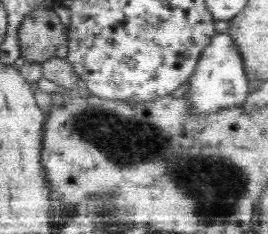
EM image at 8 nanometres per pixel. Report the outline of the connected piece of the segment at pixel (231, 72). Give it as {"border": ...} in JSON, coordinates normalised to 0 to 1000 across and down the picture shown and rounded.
{"border":[[[802,141],[787,162],[694,355],[698,389],[683,415],[694,423],[694,491],[709,517],[731,517],[731,526],[780,491],[896,457],[937,397],[903,312],[903,261],[888,244],[884,205],[840,141]]]}

